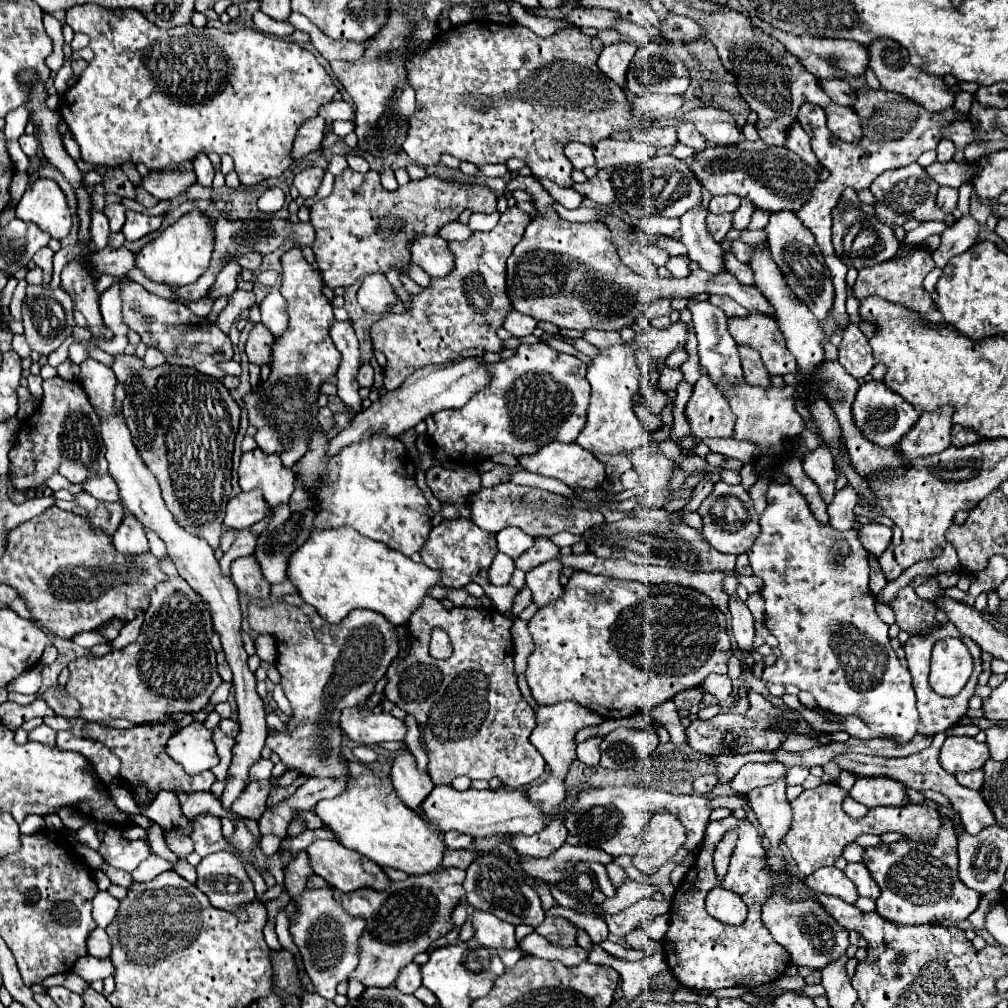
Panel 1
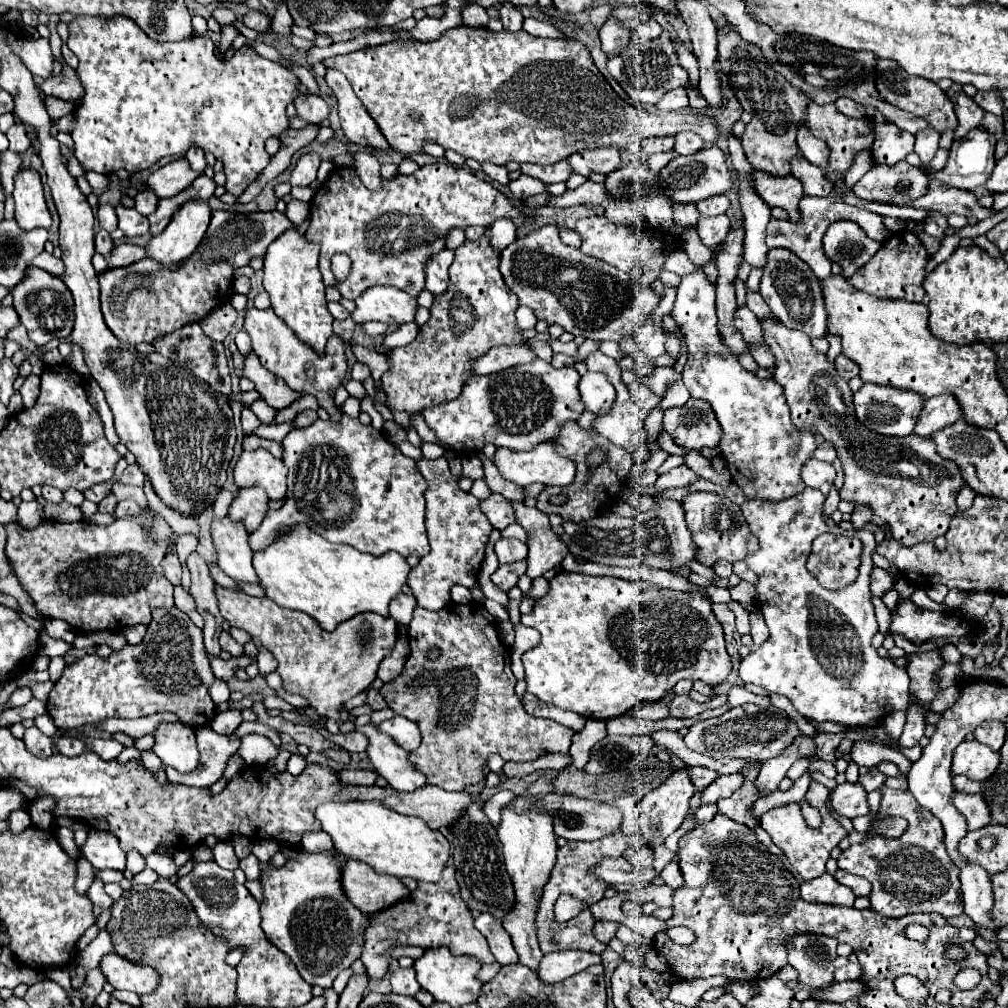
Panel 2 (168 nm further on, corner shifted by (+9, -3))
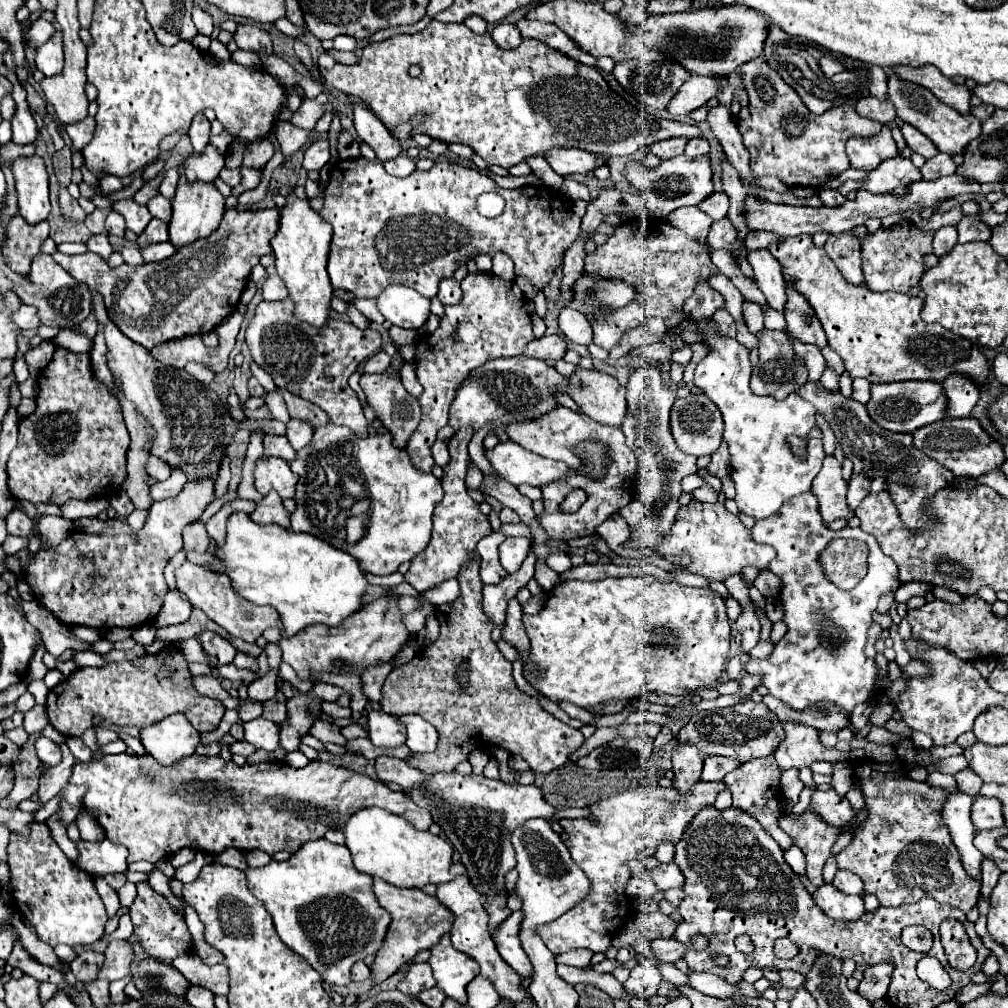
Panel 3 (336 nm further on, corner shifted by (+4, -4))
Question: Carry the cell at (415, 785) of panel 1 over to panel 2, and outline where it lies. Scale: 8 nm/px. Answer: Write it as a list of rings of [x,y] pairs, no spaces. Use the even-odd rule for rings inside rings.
[[[367,723],[359,727],[359,731],[367,737],[367,755],[375,765],[375,771],[387,779],[393,789],[399,791],[415,791],[425,785],[425,775],[415,771],[409,763],[409,753],[395,745],[387,733],[379,733],[379,727]]]

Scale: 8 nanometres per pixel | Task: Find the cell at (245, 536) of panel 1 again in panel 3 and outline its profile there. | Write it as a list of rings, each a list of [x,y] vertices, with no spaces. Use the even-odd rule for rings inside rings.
[[[332,422],[318,426],[310,444],[296,452],[296,458],[290,462],[290,468],[300,476],[296,486],[296,510],[290,514],[290,528],[294,532],[308,532],[344,552],[350,552],[364,572],[388,576],[398,570],[402,562],[408,562],[420,554],[432,534],[432,512],[434,506],[442,500],[440,480],[418,470],[408,452],[392,446],[392,434],[370,434],[358,438],[348,428],[336,428]]]

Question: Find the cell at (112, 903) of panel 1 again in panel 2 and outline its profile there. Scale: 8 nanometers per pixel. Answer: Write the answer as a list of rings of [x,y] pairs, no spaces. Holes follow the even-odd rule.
[[[97,877],[93,879],[93,885],[89,889],[89,899],[91,899],[91,903],[99,905],[101,909],[109,909],[113,905],[113,899],[103,891],[103,881]]]

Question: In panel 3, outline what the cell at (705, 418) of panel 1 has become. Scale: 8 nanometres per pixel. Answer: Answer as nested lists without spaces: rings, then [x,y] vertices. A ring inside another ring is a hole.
[[[704,396],[678,398],[672,406],[670,426],[678,448],[686,454],[710,456],[722,444],[720,410]]]

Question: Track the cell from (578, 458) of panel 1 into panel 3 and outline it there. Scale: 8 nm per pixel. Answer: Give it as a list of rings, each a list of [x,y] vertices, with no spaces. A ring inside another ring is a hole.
[[[516,442],[498,444],[492,450],[486,450],[486,458],[490,460],[492,468],[510,484],[530,484],[530,486],[544,486],[548,482],[564,480],[570,474],[578,474],[570,466],[558,460],[550,460],[528,452],[526,448],[518,446]]]

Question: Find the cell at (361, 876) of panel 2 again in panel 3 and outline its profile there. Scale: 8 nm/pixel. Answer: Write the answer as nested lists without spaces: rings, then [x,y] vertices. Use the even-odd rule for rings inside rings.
[[[374,878],[372,890],[374,890],[380,906],[392,916],[386,938],[384,938],[380,950],[376,952],[374,964],[370,966],[370,980],[374,984],[380,984],[388,976],[392,976],[396,970],[400,970],[402,964],[408,962],[410,958],[414,958],[418,952],[430,950],[440,940],[440,936],[450,930],[452,914],[446,906],[442,906],[438,902],[436,896],[428,896],[418,888],[398,888],[380,878]]]

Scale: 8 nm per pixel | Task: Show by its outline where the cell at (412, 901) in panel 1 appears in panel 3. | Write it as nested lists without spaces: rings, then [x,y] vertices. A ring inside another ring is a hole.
[[[461,862],[453,863],[450,871],[454,878],[450,882],[444,882],[438,886],[436,898],[454,914],[454,922],[452,922],[452,930],[450,930],[454,948],[468,954],[470,958],[474,958],[480,964],[480,974],[494,982],[500,996],[506,996],[512,1002],[516,1002],[520,998],[530,998],[528,992],[520,990],[520,976],[502,960],[502,956],[498,954],[496,946],[492,942],[492,936],[488,930],[488,912],[482,908],[480,894],[476,894],[476,890],[472,890],[472,884],[468,882],[464,865]]]

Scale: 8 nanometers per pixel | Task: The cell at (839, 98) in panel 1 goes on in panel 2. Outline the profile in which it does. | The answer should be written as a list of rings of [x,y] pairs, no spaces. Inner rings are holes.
[[[841,97],[841,99],[835,101],[835,105],[837,105],[837,109],[839,109],[843,115],[847,115],[847,117],[855,117],[855,119],[865,117],[865,107],[859,105],[859,103],[855,103],[853,99]]]

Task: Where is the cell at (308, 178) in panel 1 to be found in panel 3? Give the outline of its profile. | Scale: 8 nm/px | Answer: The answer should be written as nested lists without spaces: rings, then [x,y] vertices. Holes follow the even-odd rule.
[[[316,140],[308,146],[308,150],[304,152],[304,170],[316,170],[320,172],[320,168],[330,160],[330,152],[328,152],[328,140]]]

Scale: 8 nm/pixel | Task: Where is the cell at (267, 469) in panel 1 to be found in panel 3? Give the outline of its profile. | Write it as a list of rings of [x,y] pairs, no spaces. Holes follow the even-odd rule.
[[[262,456],[254,466],[254,486],[260,494],[268,494],[270,490],[276,490],[280,498],[294,498],[296,490],[296,474],[290,470],[288,462],[284,458],[276,456]]]

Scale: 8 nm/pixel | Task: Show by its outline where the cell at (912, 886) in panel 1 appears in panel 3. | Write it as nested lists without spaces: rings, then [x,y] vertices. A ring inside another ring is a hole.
[[[866,758],[854,766],[854,776],[858,776],[866,796],[868,820],[854,834],[852,844],[836,856],[838,868],[860,876],[864,890],[874,894],[880,906],[914,904],[922,898],[934,898],[940,904],[970,912],[978,902],[980,888],[976,882],[968,882],[960,858],[952,850],[948,828],[940,818],[944,790],[914,782],[902,770],[906,766],[898,758],[892,764]]]

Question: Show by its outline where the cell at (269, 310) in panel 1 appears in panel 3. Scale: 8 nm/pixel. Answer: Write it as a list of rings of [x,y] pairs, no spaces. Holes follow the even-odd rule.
[[[286,298],[280,302],[260,302],[256,306],[256,314],[246,328],[246,344],[252,358],[272,376],[276,386],[320,406],[330,422],[348,426],[358,436],[368,434],[360,400],[348,386],[348,378],[364,358],[380,350],[380,334],[376,330],[360,330],[338,318],[330,318],[324,328],[312,328],[292,316],[292,302]]]

